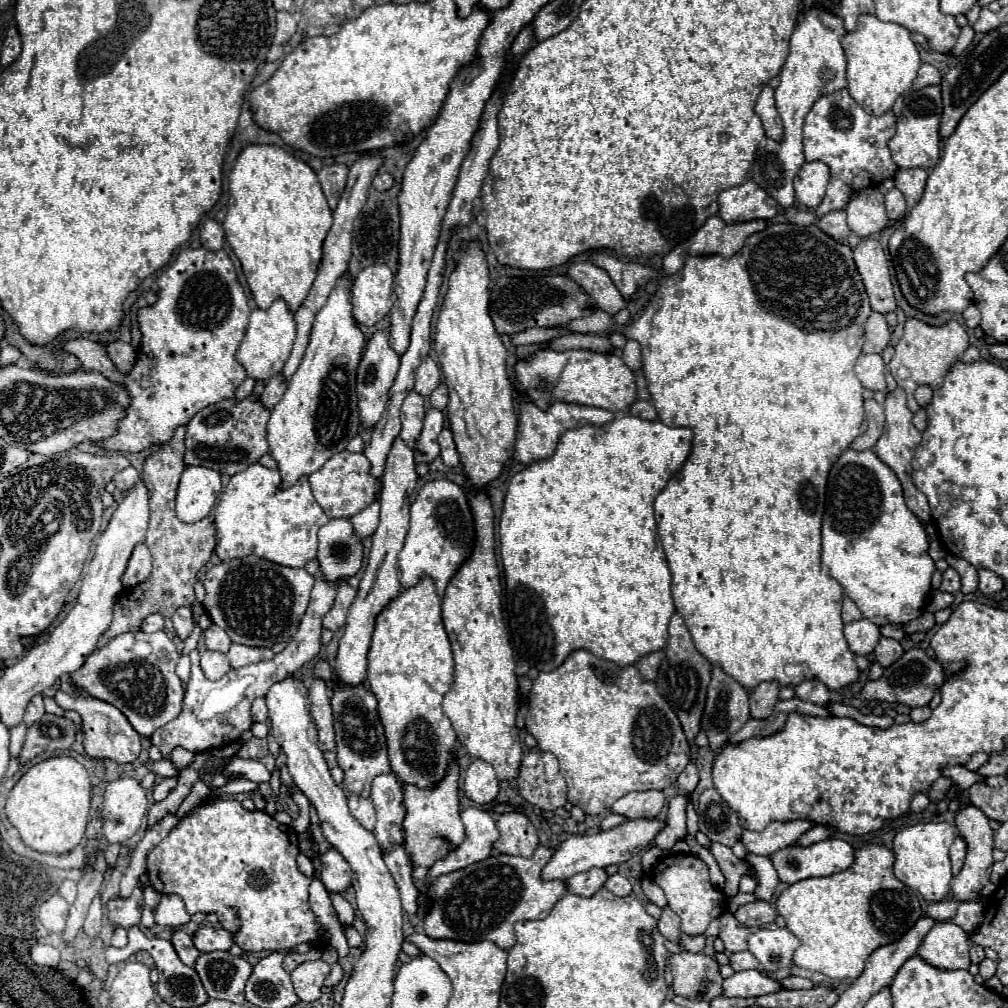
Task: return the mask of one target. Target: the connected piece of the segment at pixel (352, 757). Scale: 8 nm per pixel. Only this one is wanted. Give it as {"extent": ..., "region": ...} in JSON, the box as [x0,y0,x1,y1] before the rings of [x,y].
{"extent":[314,658,390,796],"region":[[[322,658],[314,666],[314,676],[330,684],[332,688],[332,710],[334,710],[334,730],[336,730],[336,758],[338,766],[344,770],[344,786],[352,794],[360,796],[370,796],[370,784],[378,774],[388,774],[390,772],[390,760],[388,760],[388,750],[386,750],[386,736],[384,736],[384,726],[378,716],[378,700],[376,696],[368,690],[366,684],[358,686],[348,686],[340,682],[336,676],[332,664]]]}

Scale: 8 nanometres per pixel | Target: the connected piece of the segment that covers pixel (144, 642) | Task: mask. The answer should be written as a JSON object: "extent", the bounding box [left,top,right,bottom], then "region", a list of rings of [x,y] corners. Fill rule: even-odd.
{"extent":[70,630,184,736],"region":[[[164,630],[154,634],[126,632],[112,638],[108,646],[96,648],[70,678],[90,696],[116,706],[140,736],[152,736],[154,730],[174,720],[182,710],[184,684],[176,674],[178,658],[180,652]]]}

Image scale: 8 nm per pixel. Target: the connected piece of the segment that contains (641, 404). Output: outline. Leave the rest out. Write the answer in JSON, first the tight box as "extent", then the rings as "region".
{"extent":[630,400,658,420],"region":[[[636,400],[630,406],[630,414],[632,416],[638,416],[638,418],[644,418],[644,420],[656,420],[658,418],[656,408],[650,402],[644,402],[644,400]]]}

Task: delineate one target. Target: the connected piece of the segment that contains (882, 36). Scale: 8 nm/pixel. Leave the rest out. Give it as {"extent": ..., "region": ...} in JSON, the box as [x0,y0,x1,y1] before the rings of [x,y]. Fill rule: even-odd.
{"extent":[842,14,920,116],"region":[[[862,14],[858,18],[856,30],[842,38],[842,48],[848,60],[846,78],[850,96],[874,116],[880,116],[894,106],[896,98],[912,86],[920,68],[918,48],[910,40],[910,32],[900,24],[882,22],[874,14]]]}

